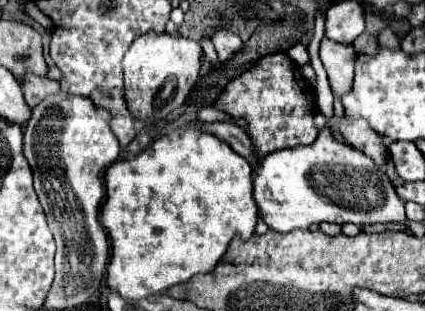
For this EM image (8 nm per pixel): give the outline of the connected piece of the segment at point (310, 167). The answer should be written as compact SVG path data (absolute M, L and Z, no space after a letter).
M196 123L204 131L214 133L222 141L226 141L238 155L242 155L254 173L252 187L254 187L254 201L258 207L258 217L274 231L288 233L294 229L310 229L314 225L320 225L324 221L330 223L356 223L356 225L370 225L370 223L390 223L390 221L406 221L404 203L396 195L396 189L388 175L380 169L372 171L372 159L366 157L360 151L354 151L352 147L338 141L332 131L326 127L312 145L304 147L292 147L292 149L278 149L274 153L268 153L262 159L256 159L256 149L246 131L242 131L236 125L230 123Z

